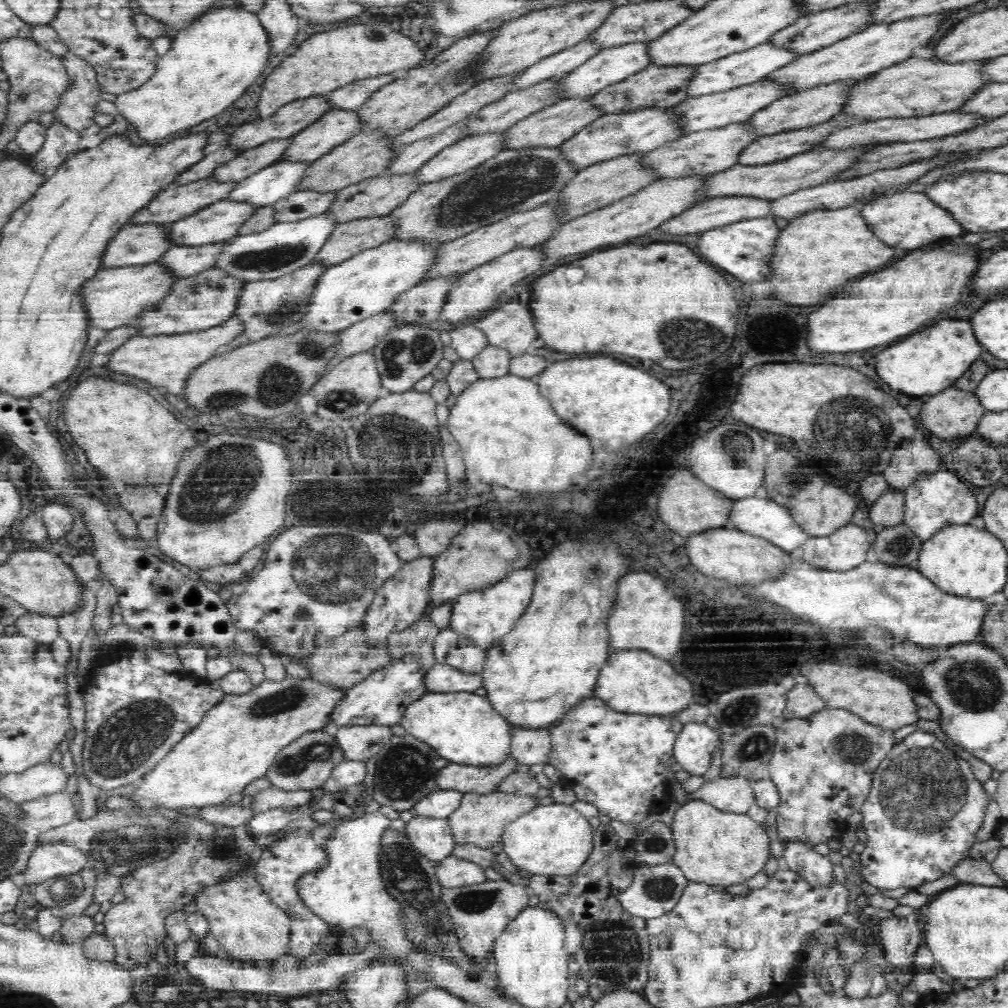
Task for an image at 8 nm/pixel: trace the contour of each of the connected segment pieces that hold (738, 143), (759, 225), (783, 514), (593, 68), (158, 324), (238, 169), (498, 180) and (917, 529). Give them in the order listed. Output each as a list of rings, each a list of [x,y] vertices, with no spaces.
[[[734,121],[719,127],[692,131],[650,151],[646,163],[660,171],[660,177],[677,177],[718,173],[740,164],[742,152],[761,138],[760,133],[752,127],[752,121]]]
[[[774,217],[739,220],[703,230],[698,234],[697,246],[701,257],[705,261],[709,260],[715,268],[722,272],[726,270],[744,282],[756,282],[768,274],[766,270],[762,272],[762,268],[768,266],[771,244],[778,233],[779,228],[774,222]]]
[[[758,494],[743,499],[733,499],[728,523],[732,529],[764,537],[787,552],[799,551],[800,546],[811,537],[800,525],[796,524],[792,513],[786,507],[776,504],[771,498],[764,498]]]
[[[634,41],[626,44],[606,47],[600,54],[590,58],[588,62],[576,68],[566,78],[566,97],[577,97],[586,93],[594,93],[608,88],[610,85],[629,79],[630,76],[638,74],[642,70],[649,68],[655,62],[652,53],[650,53],[650,41]]]
[[[218,266],[182,277],[156,312],[142,314],[139,326],[143,328],[143,335],[146,336],[182,334],[221,326],[236,315],[240,308],[240,300],[245,296],[246,284],[248,281],[245,278],[233,276]]]
[[[292,135],[269,140],[258,146],[242,150],[236,158],[216,168],[216,172],[212,175],[225,181],[242,181],[255,172],[281,161],[286,150],[294,144],[294,140],[296,140],[296,137]]]
[[[524,145],[486,160],[474,168],[427,182],[416,194],[392,213],[400,217],[396,237],[434,237],[442,241],[502,220],[513,212],[534,208],[544,201],[559,198],[570,180],[580,172],[576,161],[568,159],[559,145]]]
[[[942,466],[933,471],[918,473],[905,486],[905,491],[903,520],[923,541],[930,538],[936,529],[942,528],[942,525],[968,523],[979,514],[972,486],[966,483],[956,471]]]

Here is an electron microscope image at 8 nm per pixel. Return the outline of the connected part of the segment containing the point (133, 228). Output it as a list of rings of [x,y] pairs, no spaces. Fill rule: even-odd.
[[[132,223],[110,240],[103,269],[162,261],[177,245],[171,223]]]

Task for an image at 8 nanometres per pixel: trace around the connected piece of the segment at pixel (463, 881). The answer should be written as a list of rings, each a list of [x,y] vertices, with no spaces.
[[[450,856],[435,864],[435,873],[446,890],[480,884],[487,879],[480,865]]]

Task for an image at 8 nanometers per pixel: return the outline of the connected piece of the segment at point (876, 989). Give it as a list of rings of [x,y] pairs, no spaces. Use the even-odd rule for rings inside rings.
[[[864,961],[849,964],[850,978],[842,988],[848,998],[878,997],[887,991],[886,978],[875,962]]]

